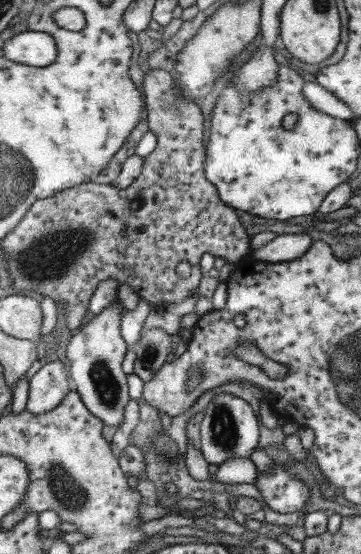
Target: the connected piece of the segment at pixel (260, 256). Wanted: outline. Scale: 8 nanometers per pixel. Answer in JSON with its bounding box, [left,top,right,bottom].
[251,232,314,263]

